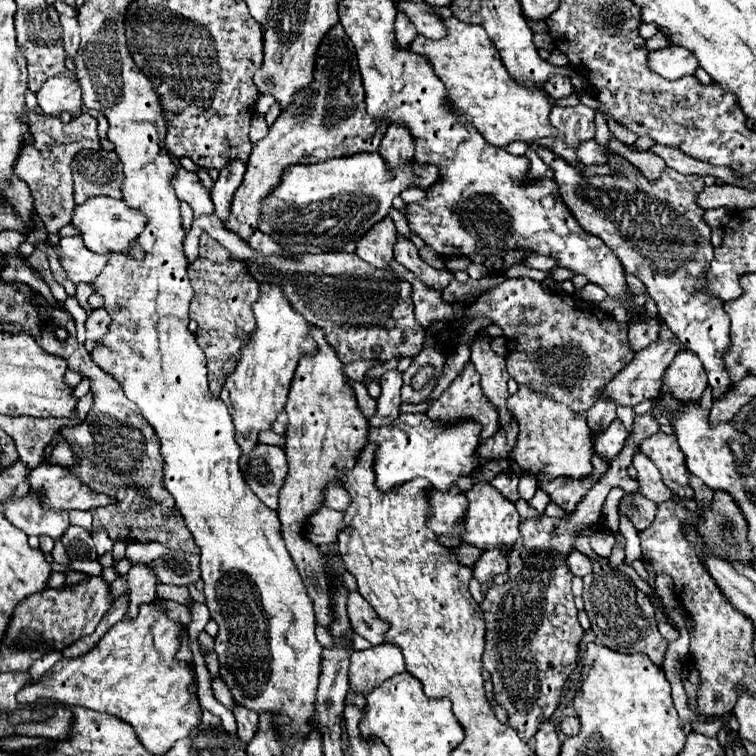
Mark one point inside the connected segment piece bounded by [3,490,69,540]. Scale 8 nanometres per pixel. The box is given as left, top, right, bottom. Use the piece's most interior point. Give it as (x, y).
(26, 513)

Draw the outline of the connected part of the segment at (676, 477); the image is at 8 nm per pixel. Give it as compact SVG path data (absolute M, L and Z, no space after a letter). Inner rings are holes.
M665 432L653 434L651 438L643 440L641 452L661 470L665 486L669 486L675 496L679 496L681 500L693 498L693 488L689 486L691 474L687 472L683 454L679 452L673 434L665 434Z

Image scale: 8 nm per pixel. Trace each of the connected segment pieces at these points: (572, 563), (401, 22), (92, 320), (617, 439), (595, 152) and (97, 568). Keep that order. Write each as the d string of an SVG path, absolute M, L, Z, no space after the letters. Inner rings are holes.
M573 550L571 556L567 556L567 566L573 572L573 576L579 576L579 578L583 578L583 576L587 576L587 572L591 572L589 558L577 550Z
M399 12L397 20L395 20L395 38L397 38L397 44L399 46L409 46L415 36L417 36L417 30L411 24L411 20L405 16L405 12Z
M103 308L95 310L95 312L89 316L87 324L85 324L85 326L87 326L87 338L91 338L91 340L103 338L103 336L107 334L109 322L111 322L111 318L109 318L109 312L107 312L107 310L103 310Z
M615 418L609 428L595 440L595 450L599 456L611 460L613 456L617 456L625 444L627 438L627 428L623 426L623 422L619 418Z
M589 140L583 144L583 148L579 148L579 160L583 160L583 164L597 164L599 160L607 160L607 150L601 148L595 140Z
M72 560L69 565L69 570L84 572L88 575L101 575L103 567L98 560Z

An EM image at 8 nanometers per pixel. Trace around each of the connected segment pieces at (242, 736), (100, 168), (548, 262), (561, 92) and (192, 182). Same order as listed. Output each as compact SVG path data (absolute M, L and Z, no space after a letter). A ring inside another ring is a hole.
M237 704L233 708L233 714L235 714L237 726L239 726L239 730L237 730L239 740L245 742L245 744L249 744L251 738L255 736L255 732L257 732L257 728L259 728L259 714L251 712L247 708L239 708Z
M79 152L73 164L75 202L83 204L93 196L121 198L123 166L115 152Z
M533 254L527 258L525 266L529 268L537 268L537 270L553 270L557 268L557 260L551 256L541 256L541 254Z
M551 76L551 78L543 84L543 90L545 90L551 98L555 98L555 100L573 94L573 86L571 86L571 82L569 82L567 76Z
M179 168L173 188L177 192L177 198L181 202L187 202L195 214L213 214L213 202L209 196L209 190L203 188L201 180L197 178L195 172L187 172L185 168Z

